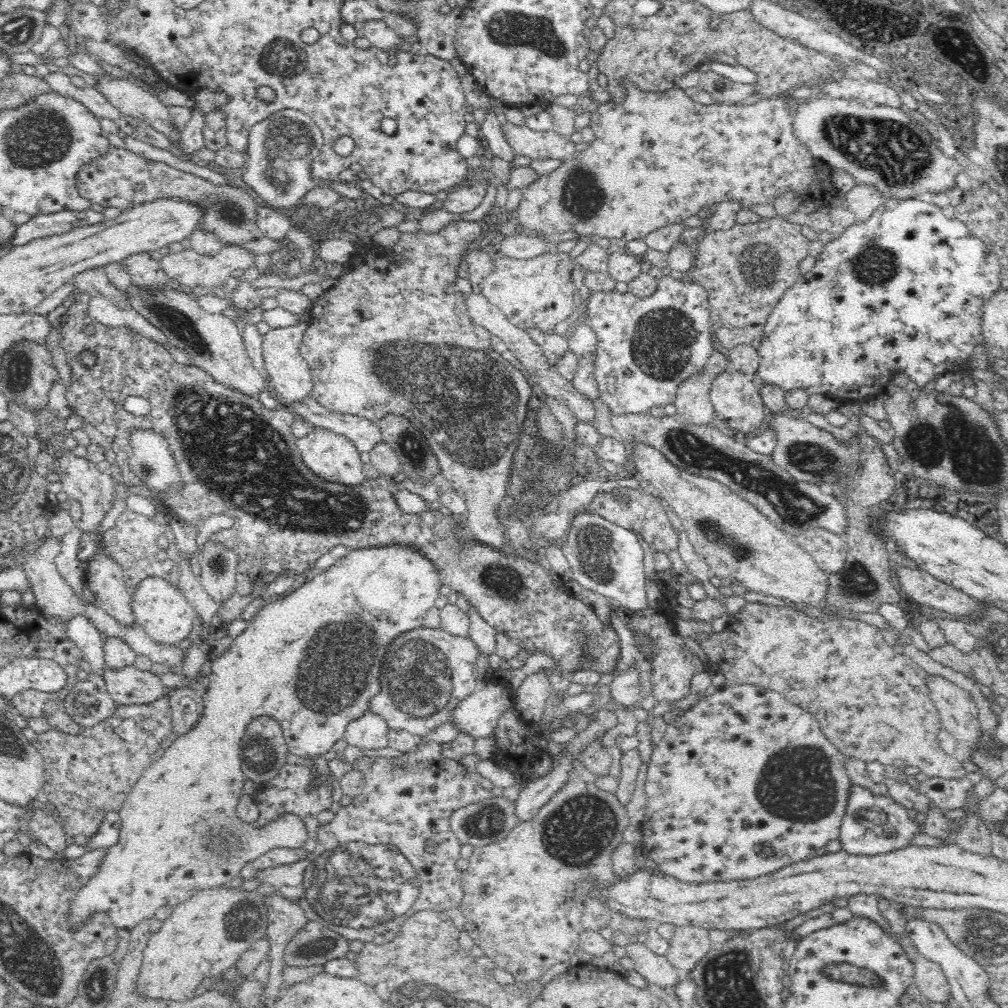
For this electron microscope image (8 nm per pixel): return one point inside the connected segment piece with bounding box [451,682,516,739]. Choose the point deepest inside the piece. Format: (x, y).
(478, 715)

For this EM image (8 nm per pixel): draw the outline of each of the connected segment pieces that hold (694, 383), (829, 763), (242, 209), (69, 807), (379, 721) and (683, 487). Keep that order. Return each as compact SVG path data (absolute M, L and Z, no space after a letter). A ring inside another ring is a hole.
M718 354L710 360L710 365L704 368L704 374L698 372L678 385L673 404L683 419L702 425L709 425L714 420L716 412L710 402L709 392L712 380L717 374L727 370L728 364L728 355Z
M748 684L725 685L723 689L702 699L695 706L688 707L686 712L668 722L662 741L653 746L654 751L648 762L648 771L644 780L646 804L644 808L638 808L638 812L644 810L644 818L640 816L638 831L642 832L643 846L650 860L656 862L657 870L687 883L702 884L753 879L815 856L816 850L824 848L830 840L840 838L842 818L848 804L852 782L845 769L846 756L829 742L828 737L824 736L824 730L820 728L819 722L820 718L785 699L782 694L762 686Z
M112 146L104 158L94 160L92 164L86 164L77 174L77 188L80 196L92 204L122 210L160 198L184 199L200 205L206 211L198 228L217 234L224 245L236 244L252 250L260 257L276 254L284 248L280 239L274 240L262 234L256 222L258 206L254 198L244 189L235 188L234 185L214 186L204 178L180 172L162 162L146 160L124 147Z
M167 690L166 696L148 704L117 705L117 709L108 718L89 728L86 734L72 735L60 729L49 729L37 736L36 749L44 757L45 784L43 797L49 798L50 804L58 810L60 824L70 840L90 840L98 830L104 815L123 807L127 794L134 788L135 782L141 779L142 768L148 764L154 748L172 732L170 694L177 691Z
M366 712L347 724L343 740L355 749L385 749L389 746L387 735L389 729L384 718Z
M643 443L630 446L631 458L635 463L633 472L639 479L653 484L664 497L672 510L681 520L682 530L686 533L695 553L704 559L710 573L724 583L744 585L746 590L788 600L790 603L812 607L823 607L828 604L827 590L829 575L818 567L813 556L796 544L792 536L780 530L769 518L753 504L744 500L737 492L730 490L721 482L680 470L672 465L660 451Z

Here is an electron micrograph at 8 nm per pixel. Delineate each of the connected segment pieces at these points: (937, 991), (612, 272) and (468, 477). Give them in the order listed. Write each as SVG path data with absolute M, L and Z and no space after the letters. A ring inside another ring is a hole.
M919 955L913 963L915 964L914 985L920 993L932 1003L946 1004L951 995L951 986L947 980L947 972L940 966L942 962L934 962Z
M609 245L609 275L626 285L634 281L646 270L646 262L624 250L622 245Z
M454 221L447 224L437 233L426 233L422 230L419 233L404 233L399 242L391 250L376 247L373 244L363 255L354 254L350 261L352 272L344 274L338 271L340 283L324 292L313 304L309 326L303 334L299 353L308 363L311 370L313 378L311 396L329 412L352 414L372 421L378 421L390 414L403 415L410 419L412 424L416 425L430 442L431 450L436 455L438 464L440 465L441 479L447 479L448 482L451 482L448 485L453 486L455 491L465 499L465 504L468 508L468 512L466 513L466 534L468 538L476 541L476 543L480 543L480 545L492 547L496 551L503 551L502 548L505 545L504 535L502 535L502 525L498 521L498 511L496 510L498 510L498 506L508 501L510 493L508 489L509 475L511 474L510 466L511 460L514 460L514 452L516 450L514 444L518 444L518 435L522 433L523 421L527 417L530 417L529 415L531 414L530 408L526 408L526 405L530 404L530 396L538 394L538 390L532 384L532 380L528 377L528 374L522 374L518 370L518 361L511 364L508 361L501 360L500 354L491 350L489 339L491 334L484 327L473 324L472 320L470 320L468 309L466 309L466 301L464 301L464 294L460 292L446 292L448 284L453 283L464 272L462 256L469 251L468 244L478 238L480 234L482 234L482 227L478 221ZM400 256L404 258L402 264L398 264Z

